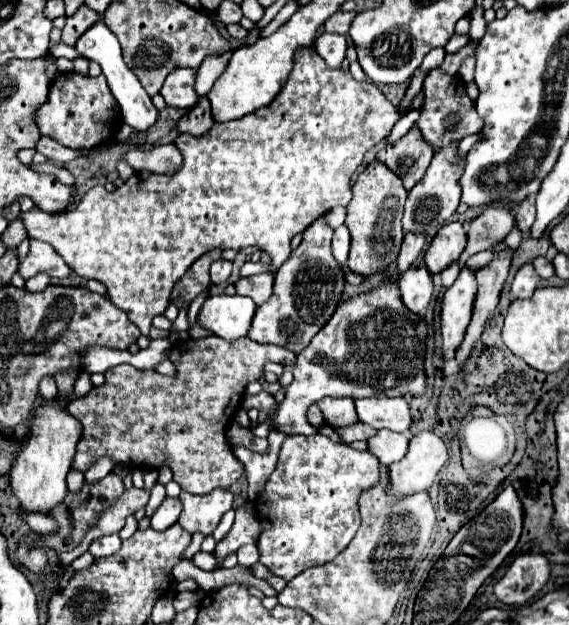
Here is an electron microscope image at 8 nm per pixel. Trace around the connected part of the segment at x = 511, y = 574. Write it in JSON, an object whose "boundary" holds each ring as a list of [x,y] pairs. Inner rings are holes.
{"boundary":[[[522,554],[494,586],[500,602],[510,606],[526,604],[550,578],[550,564],[542,554]]]}

